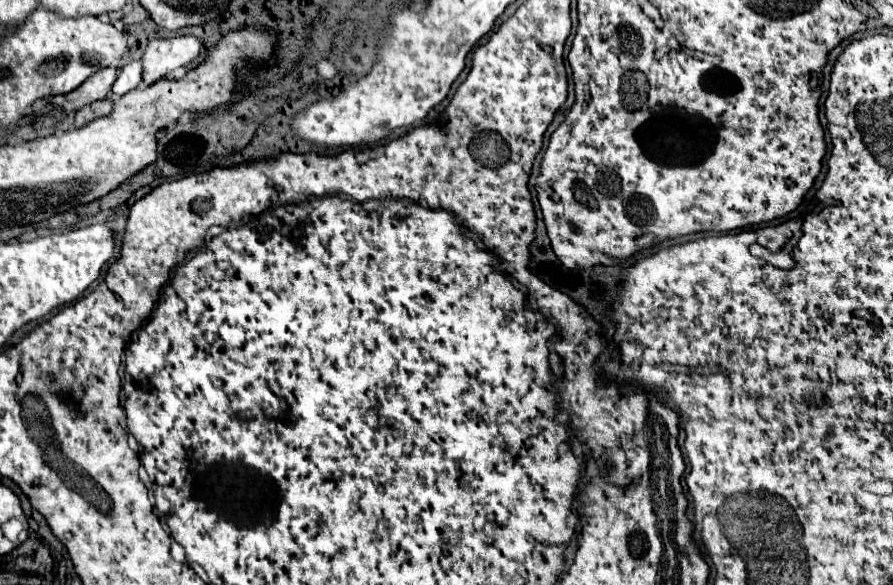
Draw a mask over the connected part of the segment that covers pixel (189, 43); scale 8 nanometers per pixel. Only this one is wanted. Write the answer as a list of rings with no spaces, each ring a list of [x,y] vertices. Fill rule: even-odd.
[[[179,35],[171,39],[153,39],[143,55],[143,81],[153,85],[177,67],[189,65],[203,49],[201,39],[193,35]]]

